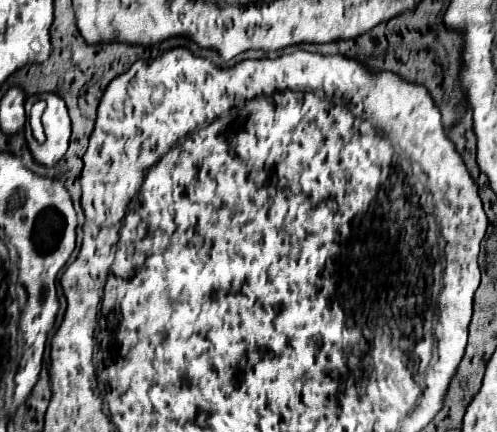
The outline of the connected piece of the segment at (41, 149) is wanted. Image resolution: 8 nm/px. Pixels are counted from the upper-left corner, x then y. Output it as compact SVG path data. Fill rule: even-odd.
M47 93L43 95L43 99L47 101L47 109L43 113L43 127L47 141L37 143L33 139L29 123L25 124L24 135L33 159L45 167L51 167L67 153L71 137L71 121L67 105L65 101L61 101L61 97L55 97L55 93Z

